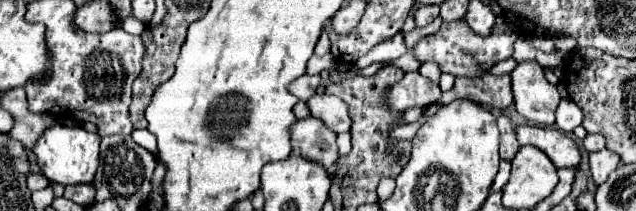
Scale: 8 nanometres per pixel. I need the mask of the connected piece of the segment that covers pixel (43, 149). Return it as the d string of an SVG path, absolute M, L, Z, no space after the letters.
M56 124L46 130L46 134L36 142L34 154L44 176L51 182L60 182L62 186L76 186L76 184L92 184L98 160L100 160L100 136L84 130L82 126L66 126Z

